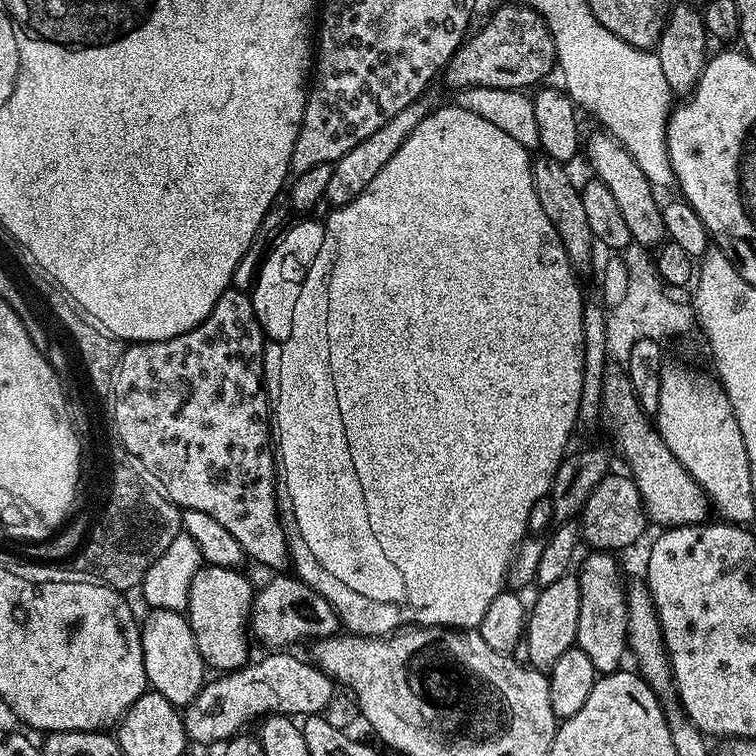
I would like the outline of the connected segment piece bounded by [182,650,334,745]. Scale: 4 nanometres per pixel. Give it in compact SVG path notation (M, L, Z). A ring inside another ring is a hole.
M272 650L261 660L253 659L244 667L216 678L220 680L209 679L182 712L189 741L193 745L219 745L237 735L243 724L269 714L307 718L323 713L323 708L332 700L332 677L317 668L315 663L299 660L290 653L288 650Z

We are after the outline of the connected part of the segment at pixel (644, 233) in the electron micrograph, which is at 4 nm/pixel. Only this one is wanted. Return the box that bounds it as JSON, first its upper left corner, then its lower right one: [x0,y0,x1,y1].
[586,130,666,250]

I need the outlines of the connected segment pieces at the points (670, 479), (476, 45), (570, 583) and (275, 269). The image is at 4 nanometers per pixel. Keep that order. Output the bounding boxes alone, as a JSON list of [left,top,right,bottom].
[[600,371,710,528],[442,2,556,90],[523,574,582,673],[250,218,324,342]]

